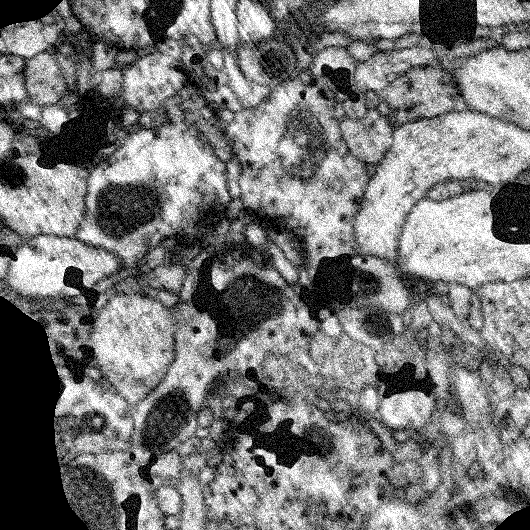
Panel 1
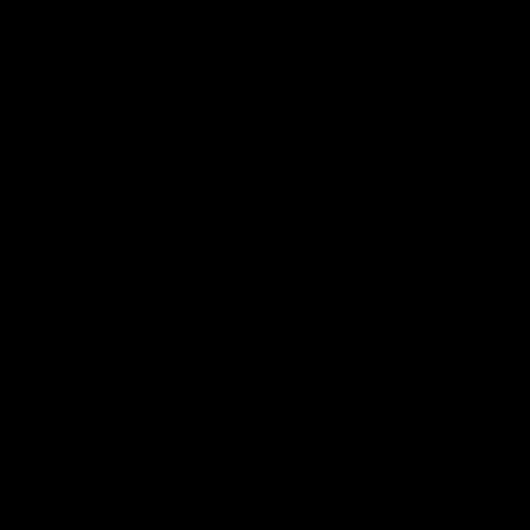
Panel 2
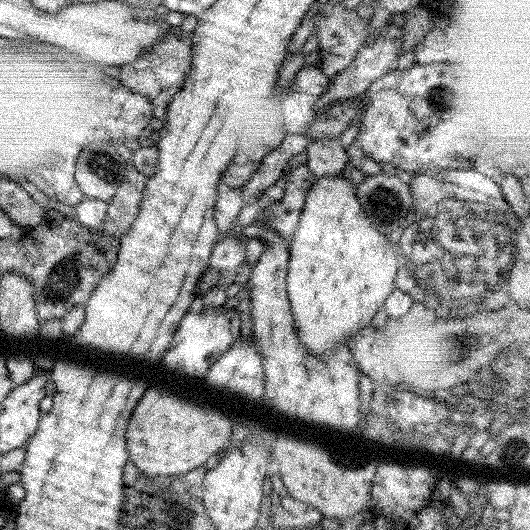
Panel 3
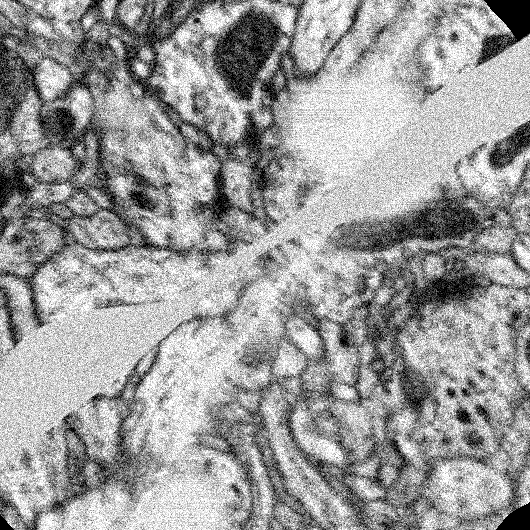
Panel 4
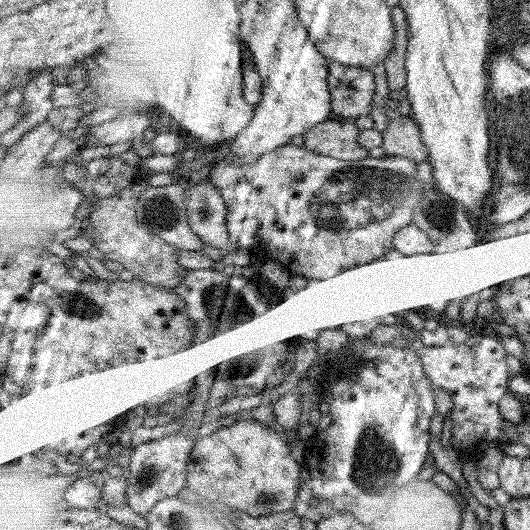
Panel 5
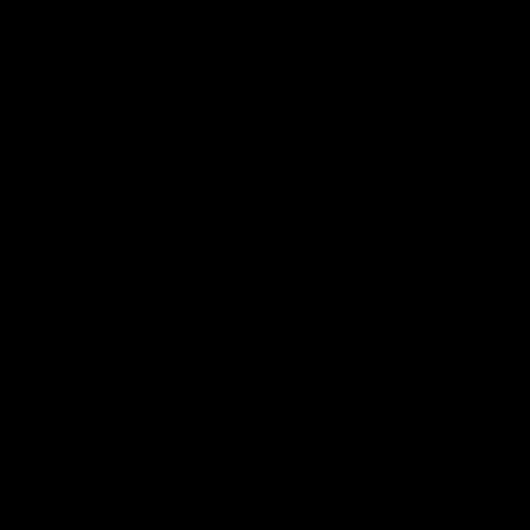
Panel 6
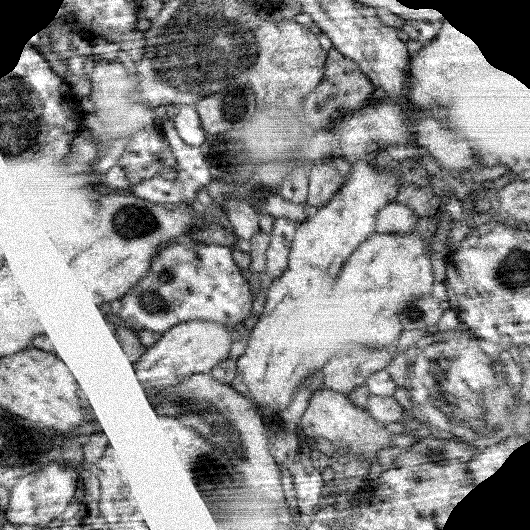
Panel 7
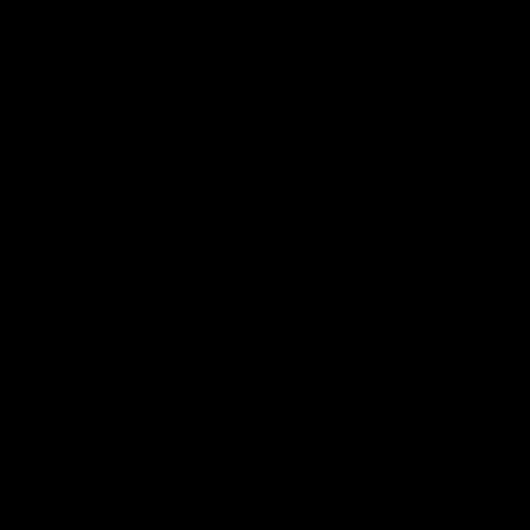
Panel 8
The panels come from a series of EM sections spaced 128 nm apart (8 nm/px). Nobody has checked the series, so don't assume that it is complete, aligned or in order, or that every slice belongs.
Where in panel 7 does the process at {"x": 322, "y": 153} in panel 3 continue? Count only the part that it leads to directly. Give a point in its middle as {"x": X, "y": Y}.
{"x": 394, "y": 218}

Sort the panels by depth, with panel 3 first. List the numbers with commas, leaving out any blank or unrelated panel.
3, 7, 4, 1, 5

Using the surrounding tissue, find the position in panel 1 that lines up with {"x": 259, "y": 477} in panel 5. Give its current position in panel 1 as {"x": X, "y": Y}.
{"x": 130, "y": 325}

